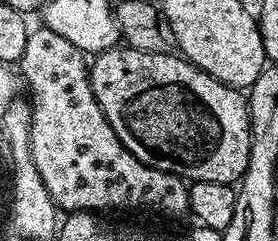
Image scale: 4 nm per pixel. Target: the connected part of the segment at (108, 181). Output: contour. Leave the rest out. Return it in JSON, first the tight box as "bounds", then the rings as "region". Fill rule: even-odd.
{"bounds":[17,25,191,215],"region":[[[39,25],[39,28],[32,30],[25,41],[25,53],[17,64],[18,70],[21,72],[22,82],[31,89],[29,94],[29,102],[32,109],[31,132],[29,133],[29,145],[31,146],[31,155],[34,165],[37,167],[41,179],[44,181],[45,187],[49,191],[55,206],[63,213],[74,213],[76,211],[90,211],[92,213],[104,213],[103,211],[160,211],[163,215],[187,215],[191,210],[189,205],[189,193],[187,192],[188,184],[179,176],[173,173],[165,173],[161,169],[153,169],[149,165],[145,165],[141,161],[137,161],[137,157],[133,157],[133,153],[129,153],[129,149],[125,149],[125,145],[121,145],[121,141],[117,137],[117,133],[113,133],[113,125],[109,125],[109,121],[105,117],[105,113],[101,113],[101,105],[97,105],[97,97],[93,97],[93,89],[91,88],[91,72],[89,70],[88,56],[81,50],[77,49],[77,45],[73,45],[73,41],[69,41],[66,37],[61,37],[61,33],[53,33],[53,29],[49,29],[45,25]]]}

